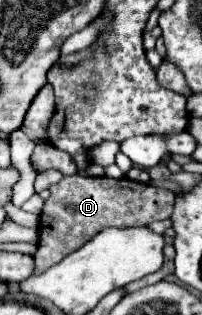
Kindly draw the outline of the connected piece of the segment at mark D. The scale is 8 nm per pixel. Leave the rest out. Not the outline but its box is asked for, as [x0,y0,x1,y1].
[34,176,174,272]

